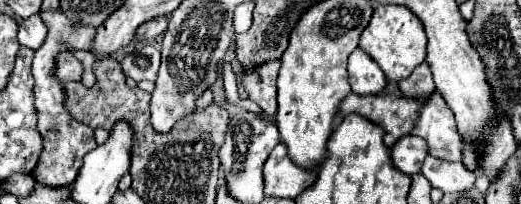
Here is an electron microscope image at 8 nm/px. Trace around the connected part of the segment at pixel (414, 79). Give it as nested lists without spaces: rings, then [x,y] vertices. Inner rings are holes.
[[[421,63],[419,67],[415,67],[415,71],[399,81],[399,89],[405,97],[421,97],[421,95],[429,95],[435,91],[433,87],[433,73],[429,71],[429,63]]]

